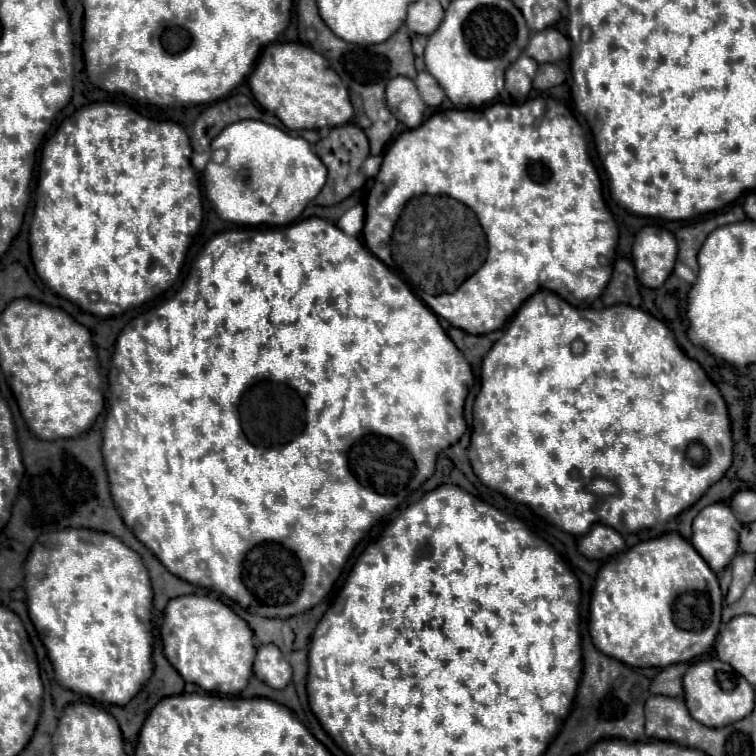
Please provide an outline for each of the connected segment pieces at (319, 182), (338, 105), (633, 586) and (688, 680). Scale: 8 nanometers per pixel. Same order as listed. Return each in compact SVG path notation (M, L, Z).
M238 120L228 124L212 140L212 148L224 148L228 158L222 164L208 162L204 170L204 190L216 214L226 222L248 226L292 224L306 204L320 194L326 182L322 160L302 136L290 136L262 120Z
M270 44L264 48L256 70L248 77L254 98L262 108L276 114L285 128L304 130L320 126L344 126L352 120L348 88L330 68L328 60L304 44Z
M670 532L624 550L600 568L590 602L590 636L600 652L624 664L638 668L666 668L702 656L712 646L720 626L720 608L722 592L716 574L688 540Z
M718 658L700 660L688 668L684 674L684 694L690 716L704 726L720 728L736 720L746 718L754 708L754 686L744 680L730 664L720 662Z

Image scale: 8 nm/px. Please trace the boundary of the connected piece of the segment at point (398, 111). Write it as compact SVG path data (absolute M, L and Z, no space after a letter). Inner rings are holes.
M396 76L386 86L388 110L408 128L418 128L424 120L426 104L420 100L420 94L414 82L406 76Z

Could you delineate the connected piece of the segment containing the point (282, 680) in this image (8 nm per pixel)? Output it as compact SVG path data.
M266 644L266 646L260 646L256 652L254 674L258 680L268 684L270 688L282 690L292 678L292 668L274 644Z

